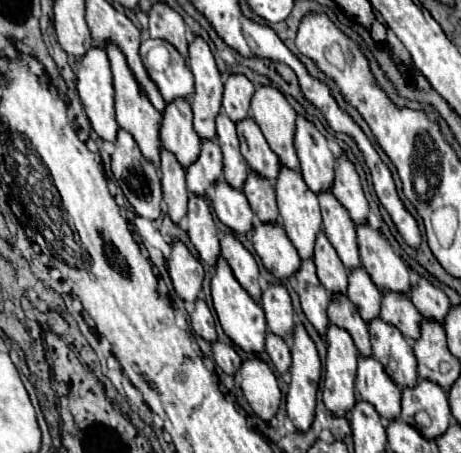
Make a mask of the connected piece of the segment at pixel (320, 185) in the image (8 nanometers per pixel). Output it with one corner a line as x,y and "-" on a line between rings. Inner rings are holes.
297,115
295,121
295,149
307,187
313,193
331,189
335,157
329,151
323,133
303,115

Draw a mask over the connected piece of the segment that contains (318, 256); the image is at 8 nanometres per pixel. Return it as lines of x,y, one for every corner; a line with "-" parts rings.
321,229
315,239
315,255
313,255
317,277
323,283
323,287
331,293
347,289
347,269
343,263
339,263
339,255
335,255
335,247
327,243
327,235

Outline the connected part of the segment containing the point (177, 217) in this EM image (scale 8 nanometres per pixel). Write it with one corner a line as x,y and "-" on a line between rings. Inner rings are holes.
161,147
161,187
163,187
163,199
167,203
169,217
179,223
183,215
187,213
187,199
189,191
185,185
185,169
179,167
179,161
171,151
163,151

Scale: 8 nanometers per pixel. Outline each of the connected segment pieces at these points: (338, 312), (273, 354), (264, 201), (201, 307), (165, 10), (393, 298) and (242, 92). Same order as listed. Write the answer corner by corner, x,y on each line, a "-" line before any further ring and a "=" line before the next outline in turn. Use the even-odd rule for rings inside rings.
331,295
329,321
347,329
361,355
371,355
367,323
361,319
359,311
355,311
355,305
347,299
347,295
=
267,331
265,349
267,349
271,361
275,363
275,367
279,369
279,373
285,373
291,365
291,355
289,355
289,347
287,347
285,339
279,339
279,335
271,335
271,331
=
249,169
249,175
243,183
243,191
247,195
247,201
251,209
257,213
259,221
277,221
277,201
275,201
275,189
269,179
263,179
259,173
=
203,299
195,301
193,313
191,313
191,323
193,323
195,333
201,335
205,341
215,341
217,339
213,315
211,315
211,311
209,311
209,307
207,307
207,303
=
153,3
149,9
149,35
167,39
183,57
187,57
187,33
183,17
167,3
=
381,291
383,303
379,317
391,325
395,325
405,337
419,337
419,321
421,315
411,303
409,295
391,295
391,291
=
233,73
225,77
223,91
223,113
231,121
245,119
249,115
249,101
255,91
253,83
243,73

